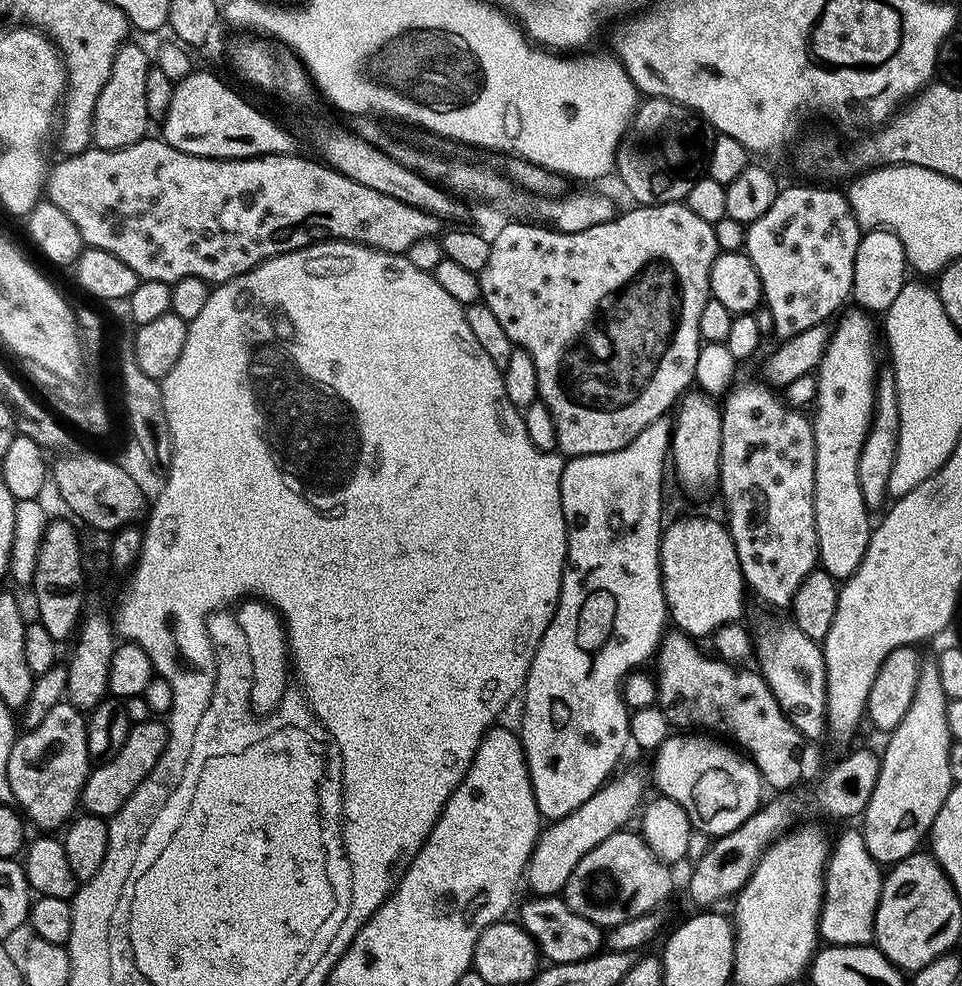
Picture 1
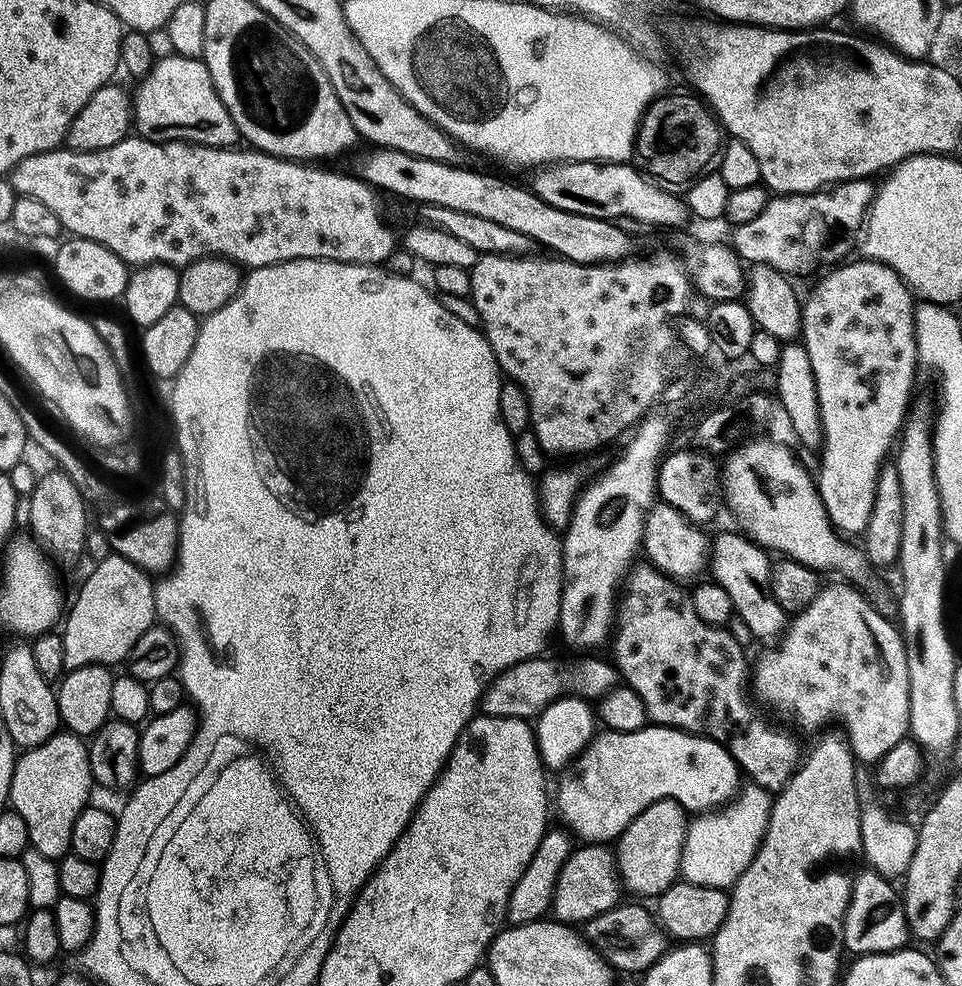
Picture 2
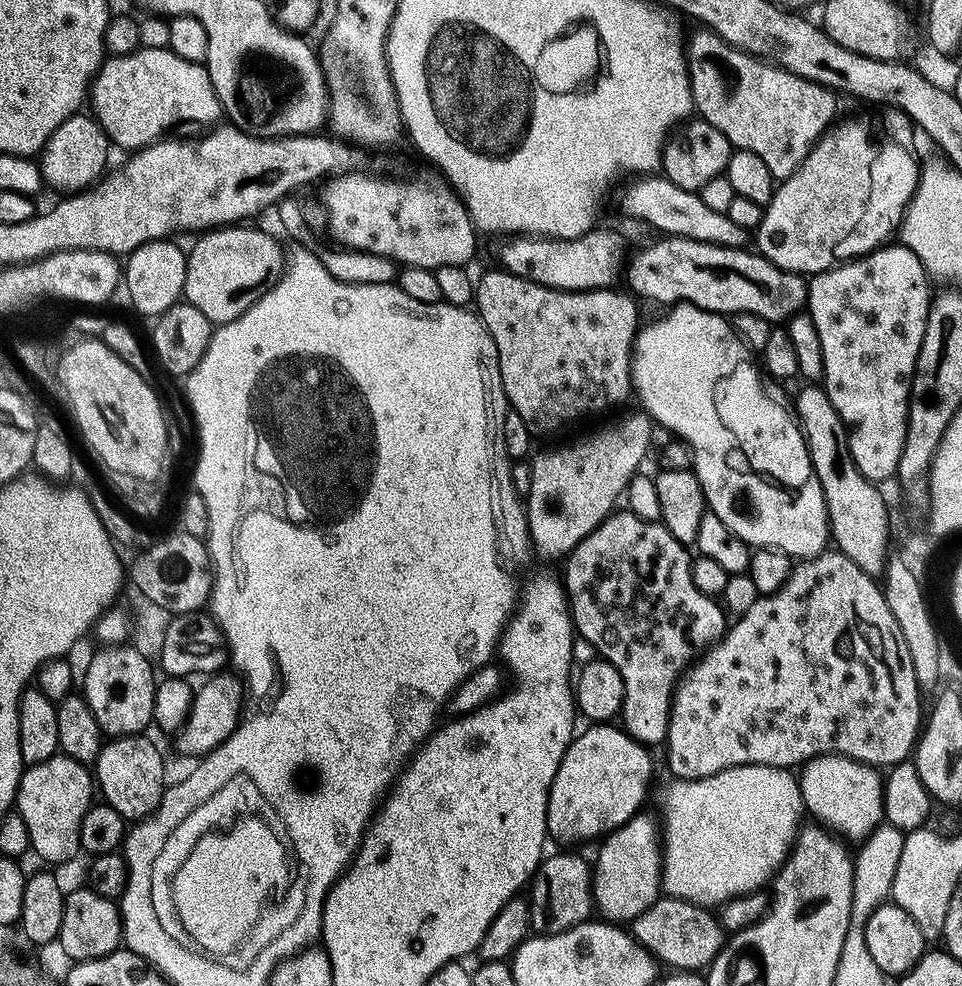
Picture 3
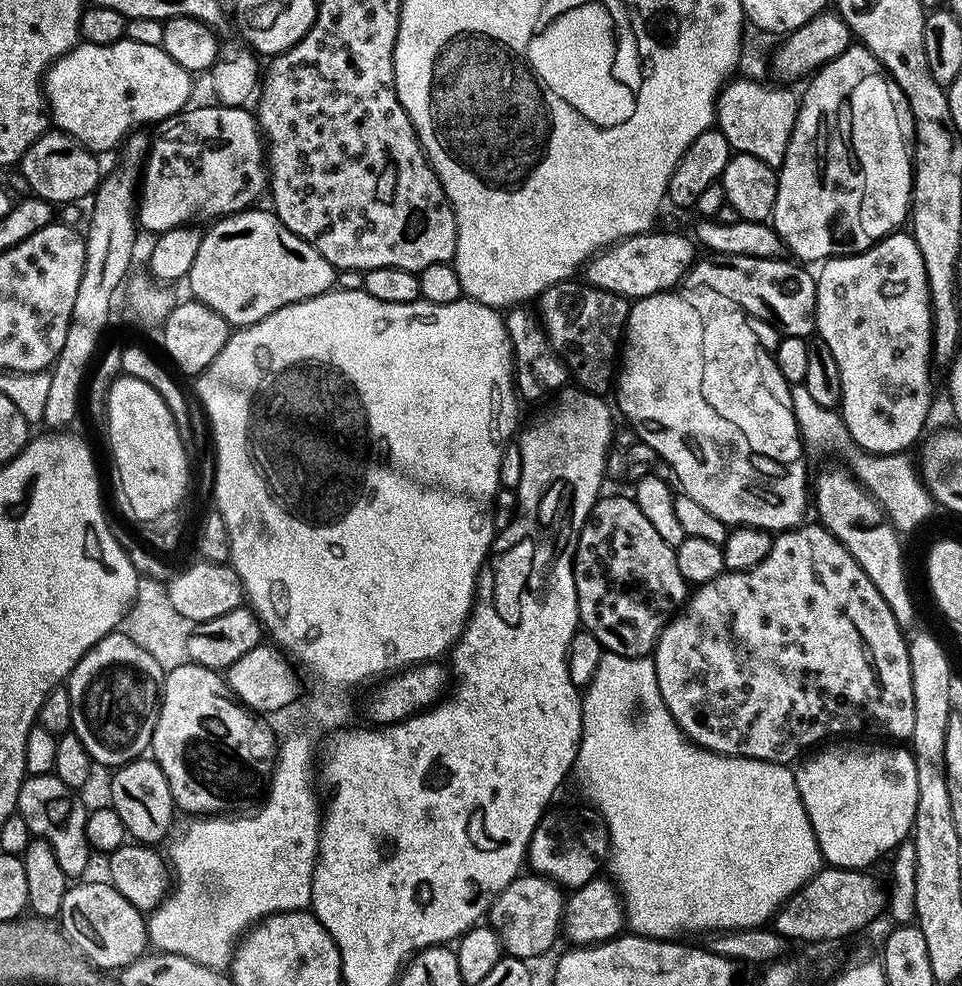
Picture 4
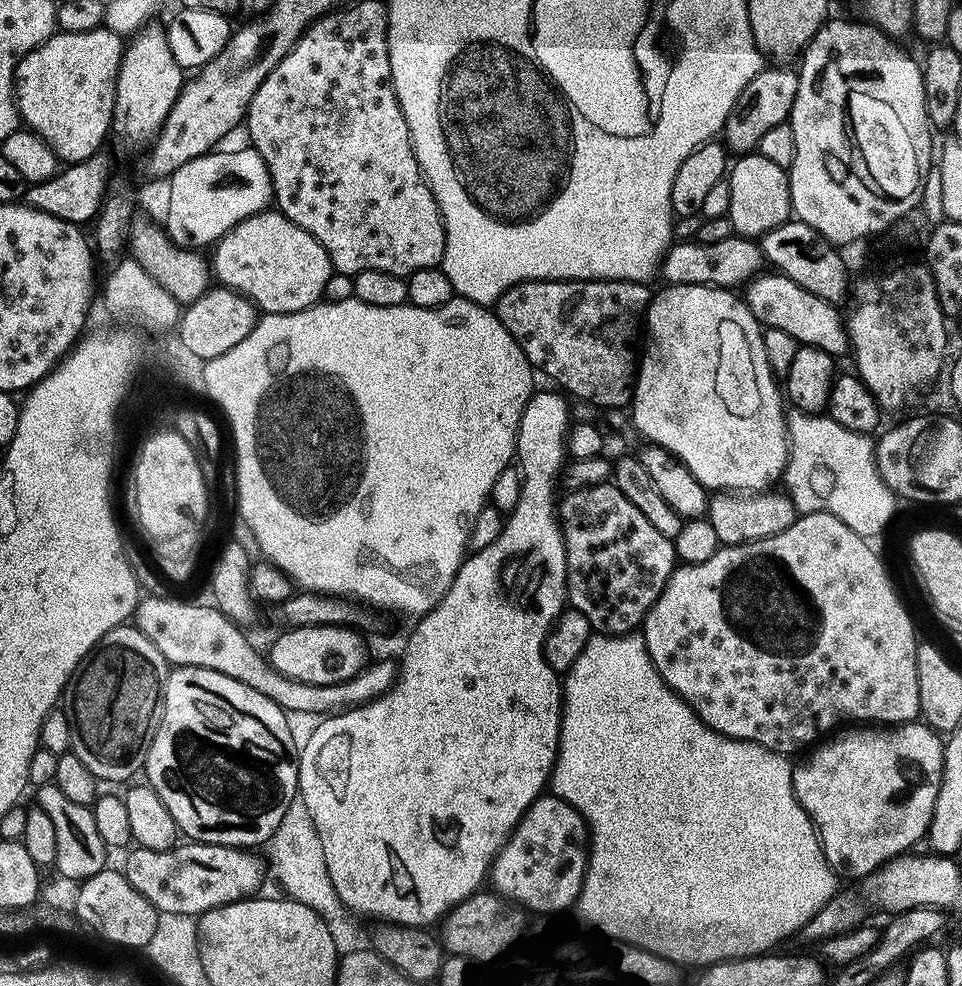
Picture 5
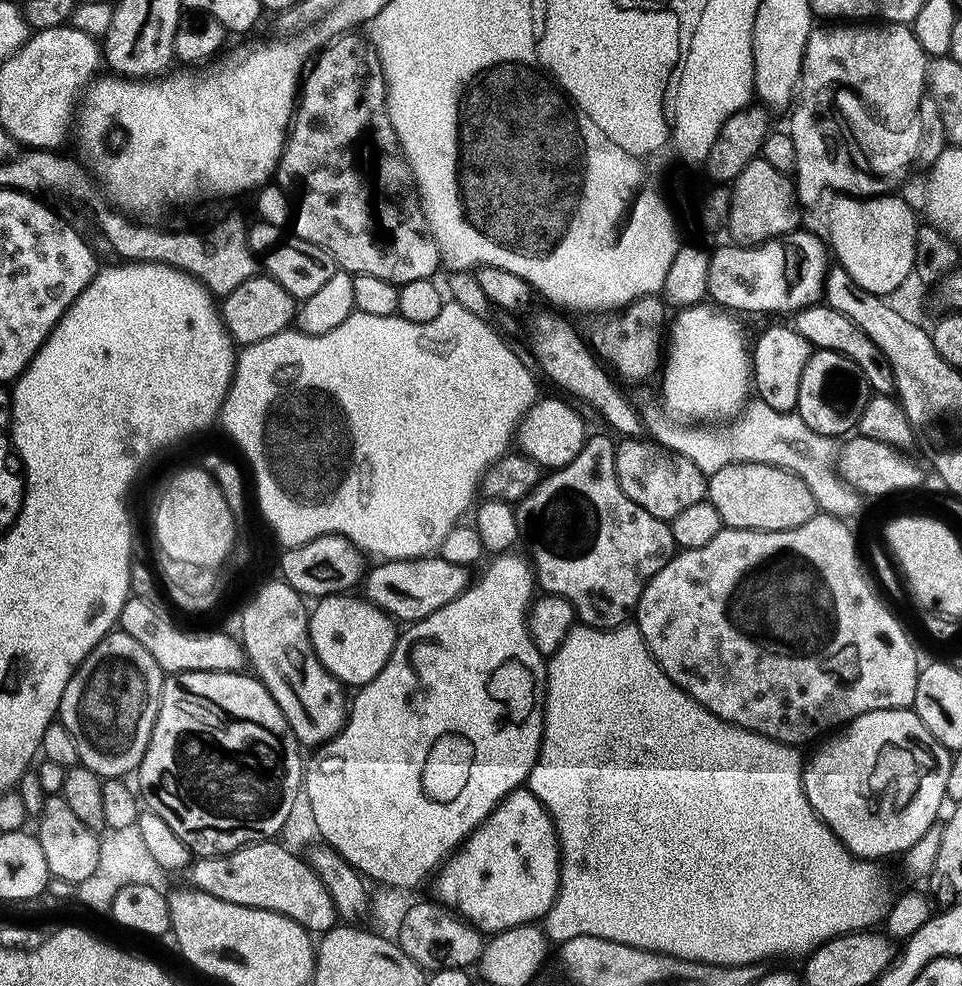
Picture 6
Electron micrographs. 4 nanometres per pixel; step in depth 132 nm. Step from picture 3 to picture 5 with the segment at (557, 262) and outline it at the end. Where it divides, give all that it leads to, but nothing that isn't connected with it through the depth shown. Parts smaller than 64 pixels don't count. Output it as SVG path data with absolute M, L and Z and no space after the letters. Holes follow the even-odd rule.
M733 234L725 240L715 241L712 244L697 242L690 242L690 244L673 243L662 257L662 276L664 272L665 281L668 284L711 284L713 288L736 290L747 285L748 281L761 271L760 264L763 265L764 263L764 255L760 253L760 245L755 239Z

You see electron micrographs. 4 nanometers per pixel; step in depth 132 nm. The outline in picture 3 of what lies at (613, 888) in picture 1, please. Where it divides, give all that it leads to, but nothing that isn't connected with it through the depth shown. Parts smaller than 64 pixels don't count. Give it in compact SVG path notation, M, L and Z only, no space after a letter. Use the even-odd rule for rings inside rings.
M560 852L557 856L549 855L543 861L544 884L533 879L530 884L530 924L537 933L564 932L575 924L585 923L593 915L592 903L592 868L580 856L572 852Z

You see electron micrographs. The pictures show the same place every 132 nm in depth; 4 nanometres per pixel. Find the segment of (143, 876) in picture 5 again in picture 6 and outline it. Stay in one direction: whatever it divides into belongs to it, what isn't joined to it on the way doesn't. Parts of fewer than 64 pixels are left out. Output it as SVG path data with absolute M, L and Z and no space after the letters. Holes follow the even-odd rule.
M275 839L259 840L257 844L248 844L224 856L193 859L186 872L187 883L225 902L277 911L300 923L312 934L326 933L337 927L336 906L311 863L296 856L299 855L293 849Z

